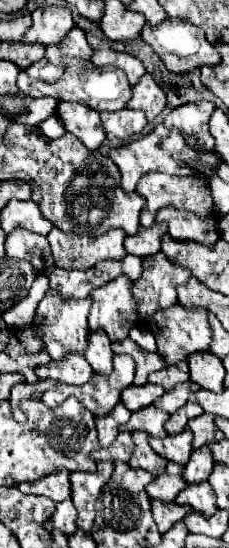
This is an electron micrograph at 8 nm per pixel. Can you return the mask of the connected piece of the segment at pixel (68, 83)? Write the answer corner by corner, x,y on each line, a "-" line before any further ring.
65,58
65,72
63,76
53,82
53,84
47,84
47,82
41,82
41,80
35,80
35,78
29,78
25,74
25,70
19,72
17,76
17,86
29,94
29,92
35,92
33,98
43,98
43,96
51,96
59,102
63,100
69,100
69,102
81,102
81,104
87,104
91,106
93,110
101,112
101,110
109,110
109,112
115,112
115,110
121,110
127,106
129,98
131,98
131,84
127,82
125,78
125,72
123,70
117,70
117,68
97,68
93,66
93,62
89,60
81,60
81,58

